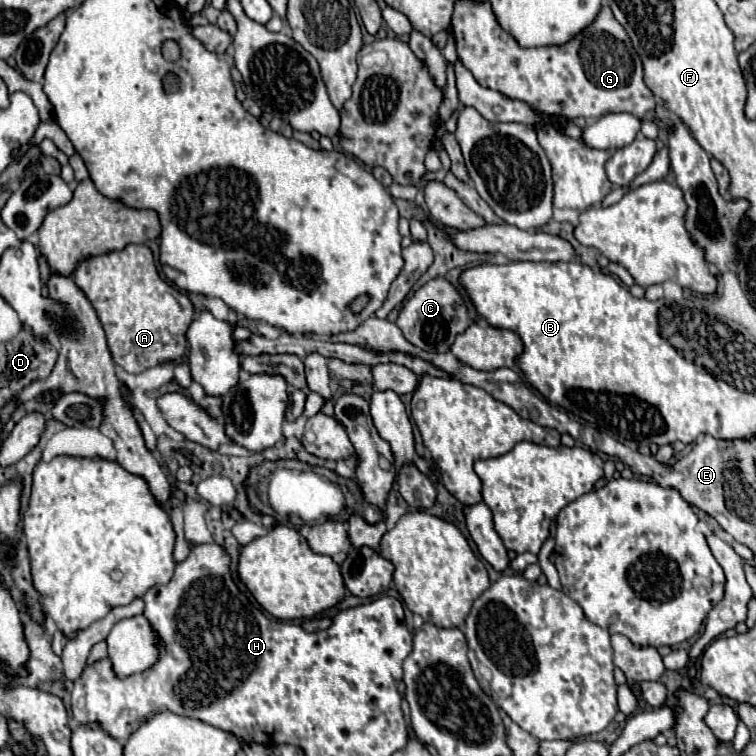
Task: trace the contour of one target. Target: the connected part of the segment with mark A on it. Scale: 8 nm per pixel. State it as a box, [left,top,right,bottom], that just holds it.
[73,244,193,374]

